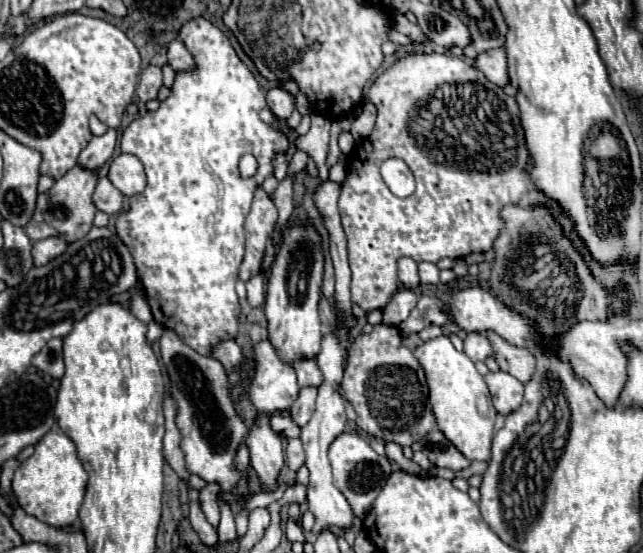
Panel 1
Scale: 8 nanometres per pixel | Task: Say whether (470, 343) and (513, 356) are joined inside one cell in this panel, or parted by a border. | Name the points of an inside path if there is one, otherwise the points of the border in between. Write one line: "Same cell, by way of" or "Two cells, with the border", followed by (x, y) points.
Two cells, with the border (486, 334), (487, 339), (489, 339), (491, 345), (493, 346), (493, 349), (495, 350), (494, 358)

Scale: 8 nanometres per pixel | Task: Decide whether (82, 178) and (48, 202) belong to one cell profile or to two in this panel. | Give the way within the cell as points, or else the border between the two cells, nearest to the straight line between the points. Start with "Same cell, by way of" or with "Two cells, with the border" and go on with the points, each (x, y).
Same cell, by way of (60, 193)

